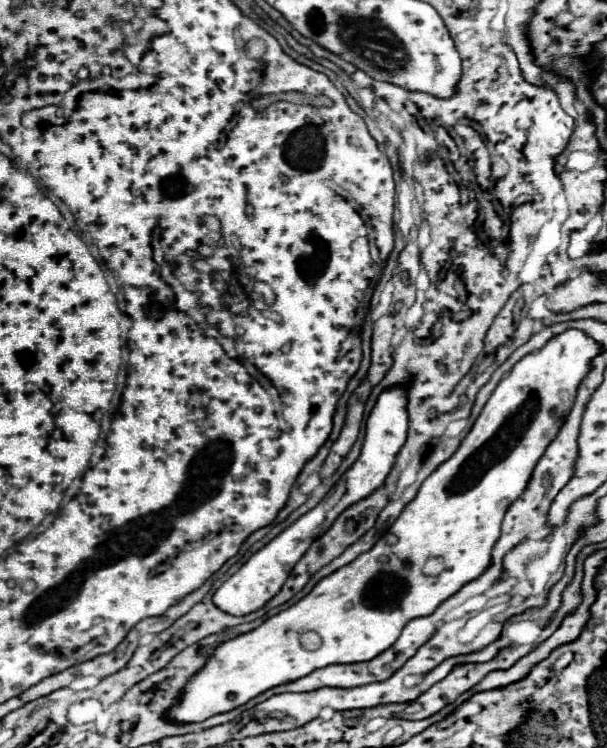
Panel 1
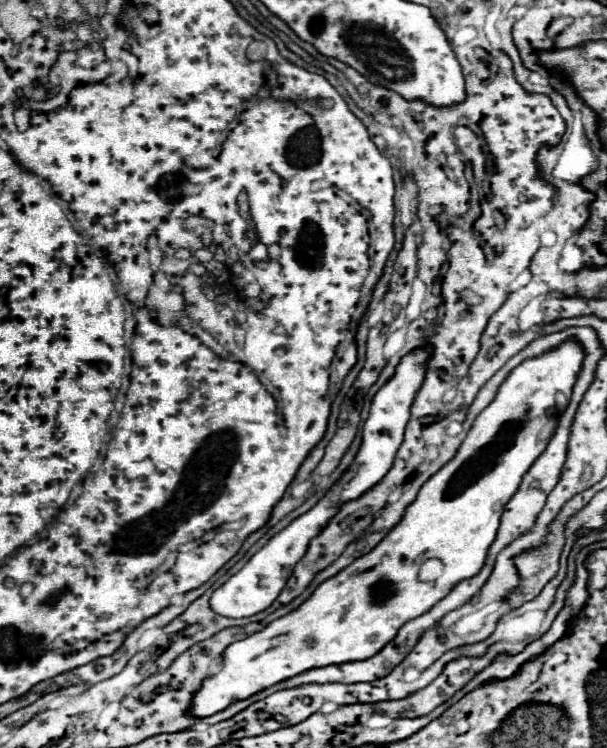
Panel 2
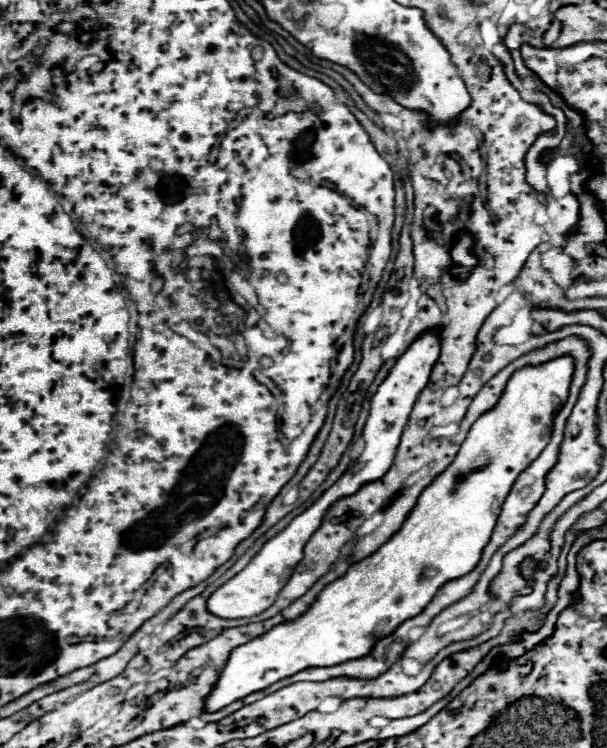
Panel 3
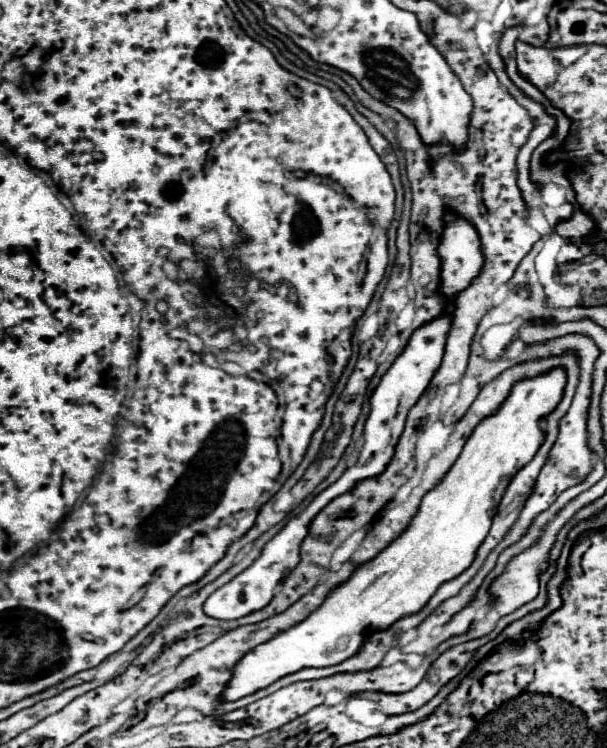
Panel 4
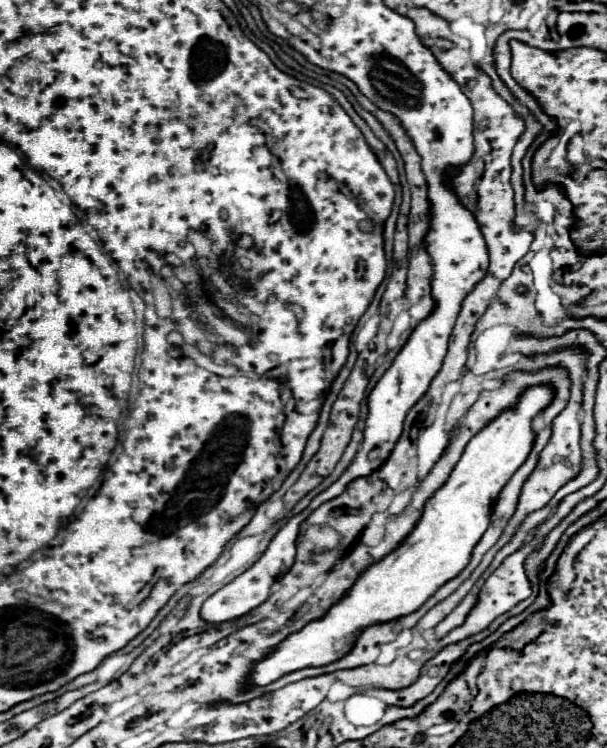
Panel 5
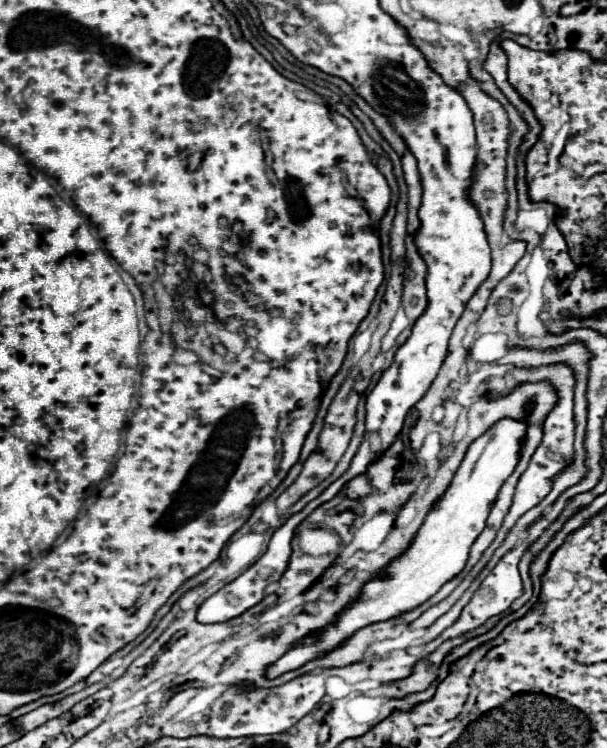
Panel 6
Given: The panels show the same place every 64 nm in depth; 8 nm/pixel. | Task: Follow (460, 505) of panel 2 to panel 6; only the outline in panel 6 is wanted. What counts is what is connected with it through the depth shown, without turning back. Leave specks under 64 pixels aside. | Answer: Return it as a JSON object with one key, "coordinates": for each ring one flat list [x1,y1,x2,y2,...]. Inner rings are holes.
{"coordinates":[[506,418,496,422,484,436,474,440,464,456,464,462,454,474,450,488,426,516,412,546,400,558,390,562,388,576,366,582,360,598,354,604,350,604,334,624,330,624,326,630,318,634,306,636,294,650,286,652,276,664,268,668,268,678,276,678,288,670,300,668,304,662,312,658,326,654,328,650,336,648,342,640,346,640,356,630,368,624,390,620,402,612,416,608,418,604,434,596,448,580,460,574,468,560,468,550,472,542,486,526,488,512,496,500,500,486,514,472,520,452,520,438,524,436,524,432,524,424]]}

